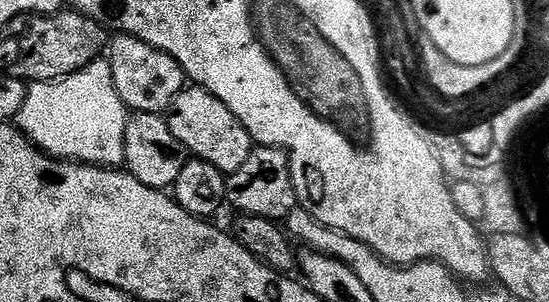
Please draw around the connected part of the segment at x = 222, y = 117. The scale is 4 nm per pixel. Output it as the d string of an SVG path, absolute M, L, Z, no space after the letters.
M198 86L184 87L183 91L176 94L165 119L173 138L177 138L177 142L194 159L209 162L225 174L237 171L253 151L251 135L233 114L233 110Z

